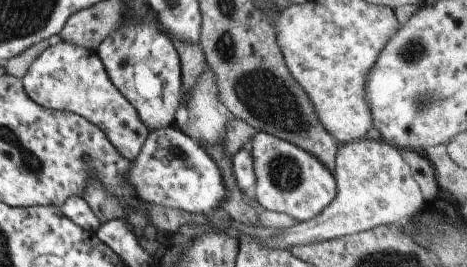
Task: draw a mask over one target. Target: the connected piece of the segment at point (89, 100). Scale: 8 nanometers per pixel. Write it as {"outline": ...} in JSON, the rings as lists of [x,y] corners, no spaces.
{"outline":[[[63,41],[49,45],[27,67],[25,75],[19,81],[27,97],[40,107],[79,115],[99,127],[105,133],[107,141],[115,147],[115,151],[121,153],[125,159],[133,160],[139,155],[149,132],[143,121],[137,117],[135,109],[109,81],[95,50],[87,50]]]}

